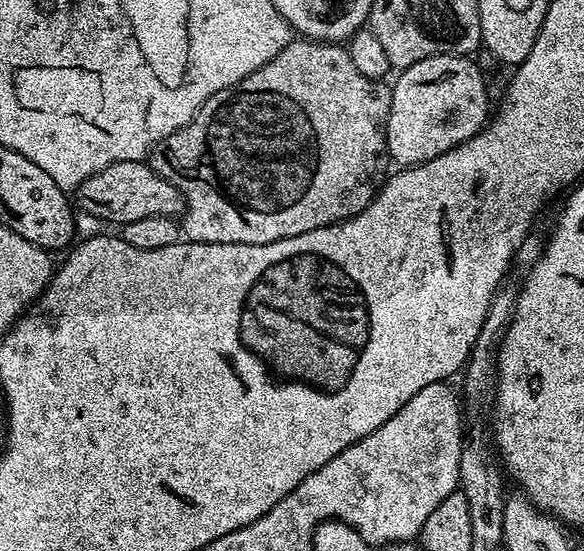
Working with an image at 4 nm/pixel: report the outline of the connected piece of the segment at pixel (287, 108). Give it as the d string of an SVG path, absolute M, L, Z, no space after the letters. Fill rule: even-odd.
M298 37L296 40L290 40L287 48L279 52L279 56L264 62L263 68L252 70L251 76L239 80L239 84L223 92L215 92L215 96L211 96L201 105L199 112L183 129L154 144L147 159L149 167L159 176L163 176L163 180L171 183L185 198L185 209L179 222L184 237L191 242L207 244L271 244L275 240L303 236L303 232L311 232L315 228L346 222L347 219L363 213L373 202L378 190L385 185L391 170L385 131L391 112L391 90L385 85L384 81L368 78L363 76L363 72L358 72L344 45Z

